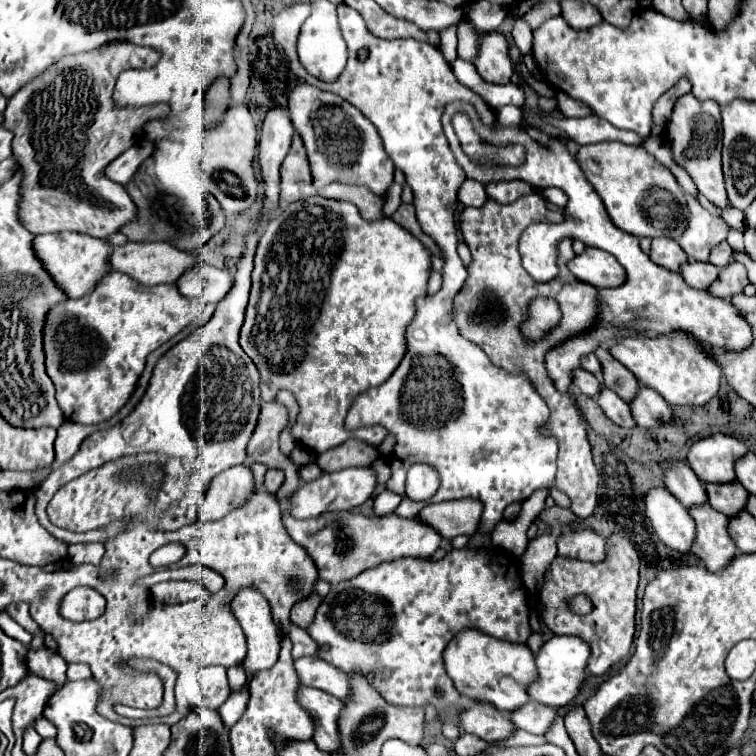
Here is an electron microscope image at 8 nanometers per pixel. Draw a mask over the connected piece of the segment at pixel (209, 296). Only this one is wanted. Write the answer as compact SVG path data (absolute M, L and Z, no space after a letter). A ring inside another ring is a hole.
M200 262L184 272L176 286L180 288L182 296L202 298L206 302L220 302L232 286L232 276L230 272L210 266L208 262Z

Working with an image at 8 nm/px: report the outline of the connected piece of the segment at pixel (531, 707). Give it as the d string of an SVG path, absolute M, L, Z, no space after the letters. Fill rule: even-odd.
M530 700L528 704L524 704L524 708L516 708L516 712L510 712L508 716L512 718L512 724L516 728L542 736L554 722L556 708L548 708L544 704Z

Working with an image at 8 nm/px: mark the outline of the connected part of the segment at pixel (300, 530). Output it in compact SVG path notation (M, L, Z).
M336 512L320 516L318 520L294 520L290 514L284 514L284 524L288 534L296 544L300 544L318 568L318 576L330 584L350 580L360 572L378 566L380 562L394 560L400 556L412 558L430 558L440 546L440 534L424 526L416 518L398 518L396 514L376 518L362 516L354 512Z

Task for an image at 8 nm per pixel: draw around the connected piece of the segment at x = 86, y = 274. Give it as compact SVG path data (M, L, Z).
M76 232L36 236L32 240L32 248L36 248L36 256L40 256L44 270L52 276L52 280L56 280L56 286L68 298L80 298L86 292L94 290L98 280L108 272L108 256L112 252L112 246L106 240L92 238L86 234L76 234Z

